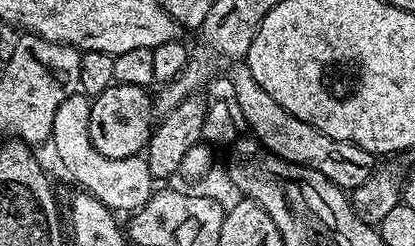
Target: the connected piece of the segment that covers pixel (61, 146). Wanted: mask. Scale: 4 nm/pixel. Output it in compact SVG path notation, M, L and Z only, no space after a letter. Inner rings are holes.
M78 91L67 98L54 115L51 144L54 143L56 155L65 171L80 184L77 186L94 194L100 202L115 212L133 213L149 201L156 187L155 178L150 175L147 158L137 155L126 160L112 160L102 155L94 148L90 137L91 111L91 100L87 94Z

